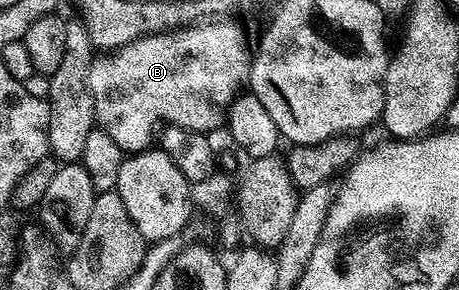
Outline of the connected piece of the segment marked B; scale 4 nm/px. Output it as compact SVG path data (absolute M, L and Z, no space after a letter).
M210 20L218 22L210 22L207 26L198 26L202 24L194 24L189 28L179 28L173 32L163 32L161 34L147 35L142 39L138 39L134 43L122 46L115 52L110 52L106 57L106 71L101 68L93 71L90 79L90 91L94 97L94 117L97 125L104 132L108 132L108 136L112 136L112 140L116 140L116 144L120 144L120 148L124 152L137 152L147 149L155 141L156 129L159 124L169 124L171 126L179 126L180 128L188 128L189 130L197 130L199 132L211 132L217 126L221 127L226 120L226 112L231 102L236 98L239 92L247 85L250 77L250 63L252 61L251 47L246 47L246 34L238 26L233 26L230 20Z

